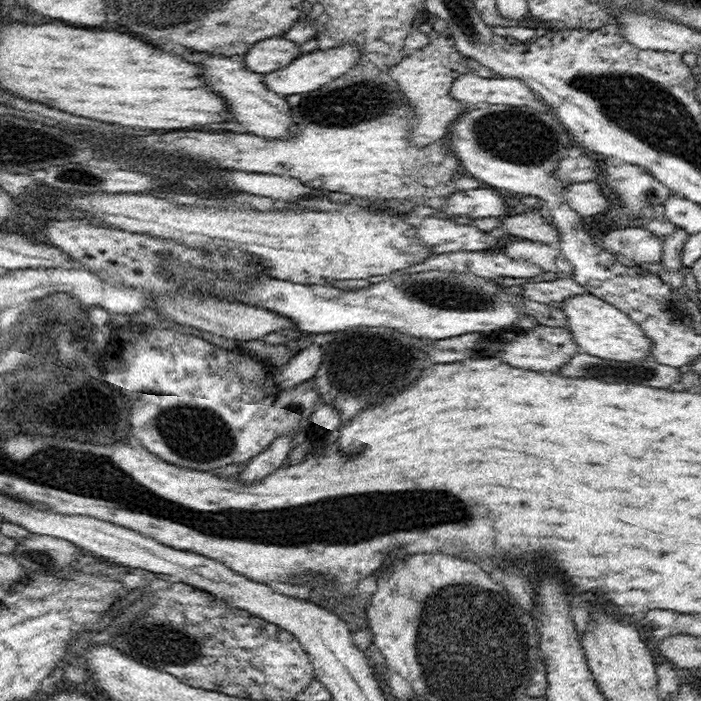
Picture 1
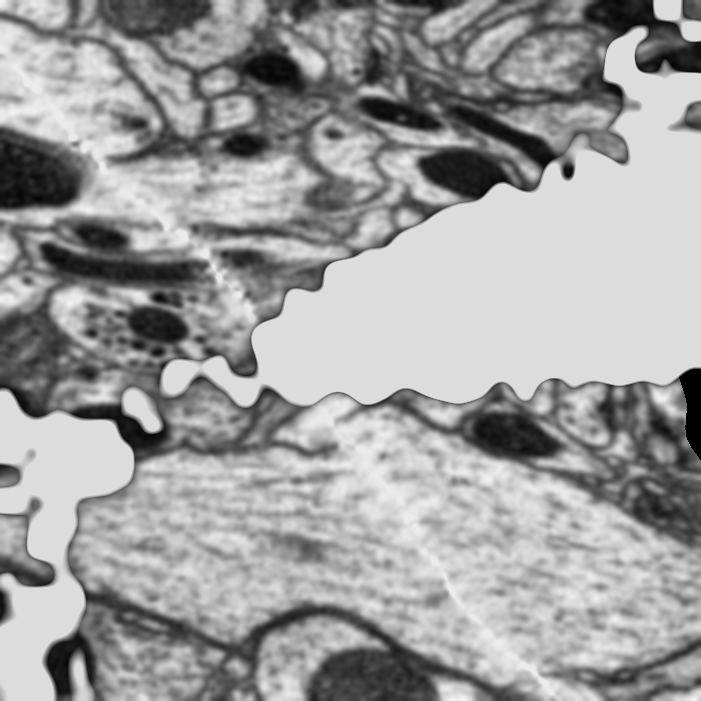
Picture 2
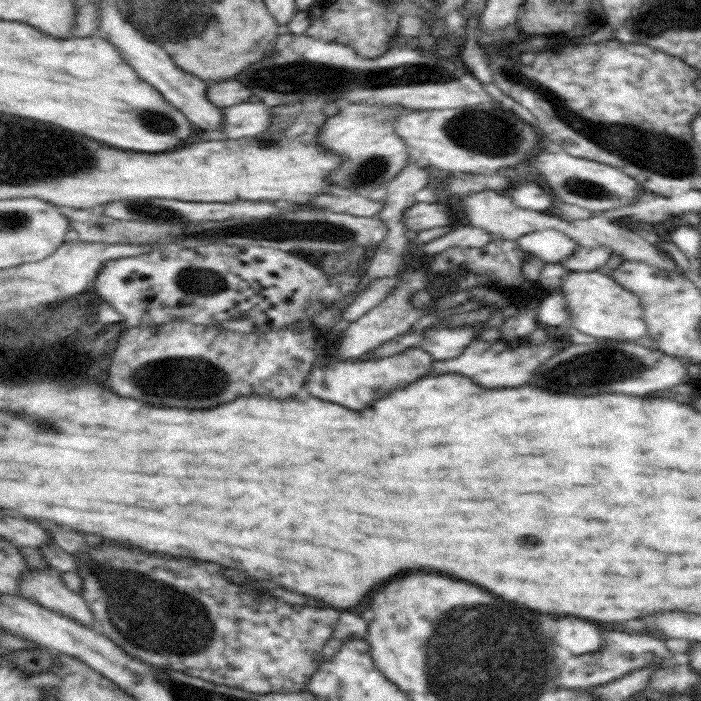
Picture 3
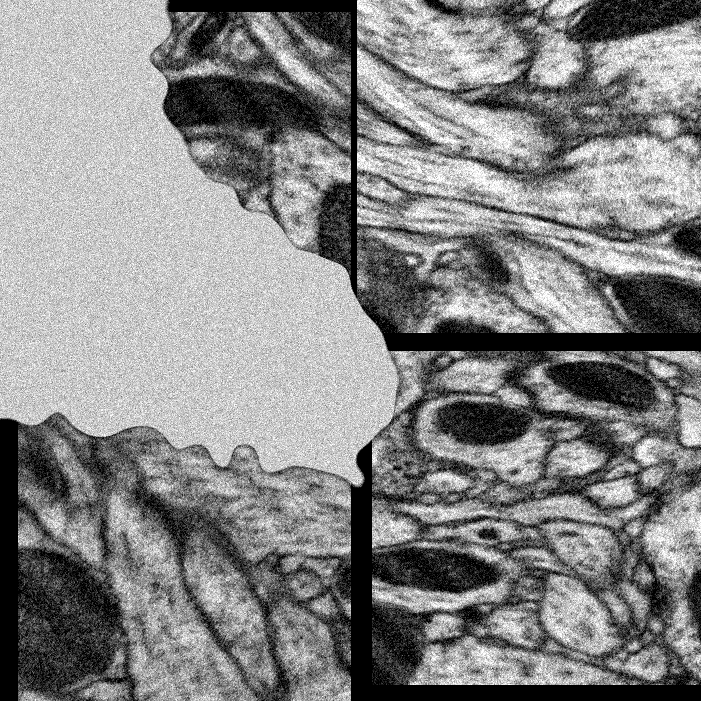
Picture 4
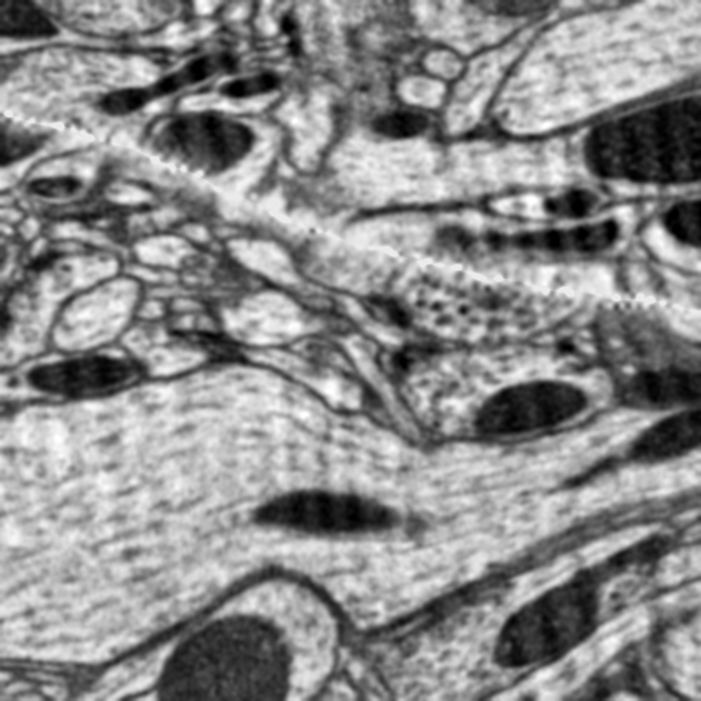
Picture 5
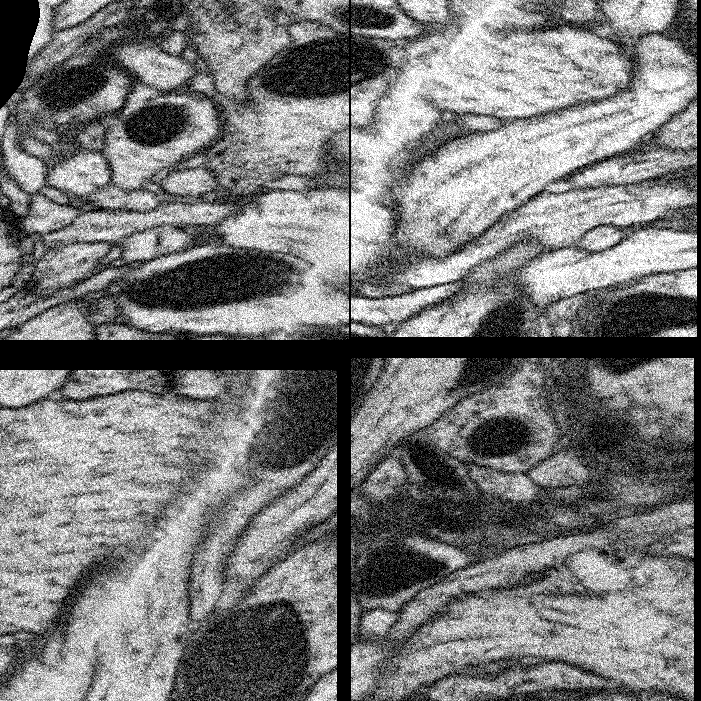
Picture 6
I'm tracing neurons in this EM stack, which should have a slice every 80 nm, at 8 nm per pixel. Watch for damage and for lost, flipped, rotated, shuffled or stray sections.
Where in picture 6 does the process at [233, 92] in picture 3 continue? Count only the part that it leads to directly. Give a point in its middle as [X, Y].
[421, 3]

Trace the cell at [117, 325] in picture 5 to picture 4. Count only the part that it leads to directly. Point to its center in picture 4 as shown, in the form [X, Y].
[568, 613]

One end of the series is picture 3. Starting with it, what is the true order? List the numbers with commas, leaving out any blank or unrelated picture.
3, 2, 5, 1, 4, 6

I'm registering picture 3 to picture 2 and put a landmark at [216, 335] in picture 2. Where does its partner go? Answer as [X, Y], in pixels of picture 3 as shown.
[255, 286]

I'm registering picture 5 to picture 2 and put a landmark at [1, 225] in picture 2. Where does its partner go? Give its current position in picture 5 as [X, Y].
[655, 205]

